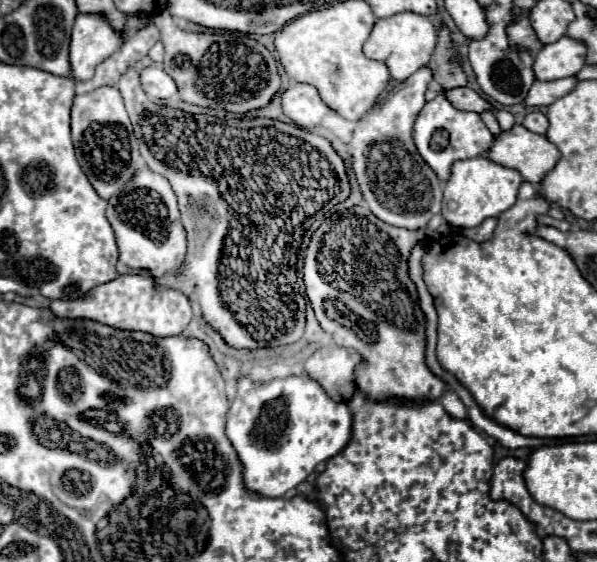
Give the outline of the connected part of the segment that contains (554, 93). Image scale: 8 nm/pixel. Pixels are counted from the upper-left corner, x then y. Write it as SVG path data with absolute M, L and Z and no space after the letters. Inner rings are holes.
M565 77L565 79L555 79L555 81L535 81L525 99L525 105L535 105L535 107L551 105L553 101L571 93L575 85L577 85L577 77Z

